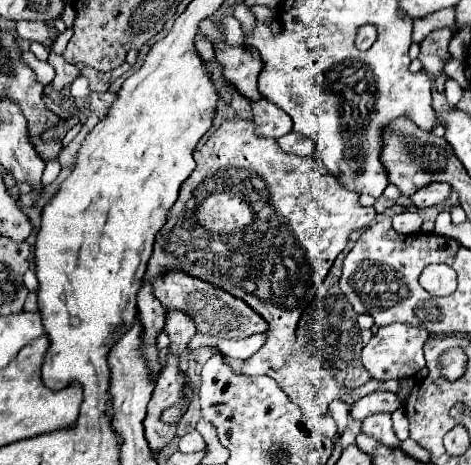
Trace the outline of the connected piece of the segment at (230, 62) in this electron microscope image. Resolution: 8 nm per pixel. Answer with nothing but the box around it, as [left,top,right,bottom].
[217,45,263,101]

